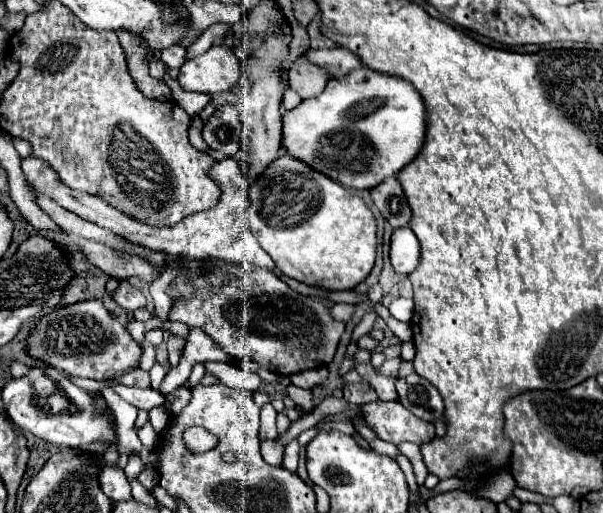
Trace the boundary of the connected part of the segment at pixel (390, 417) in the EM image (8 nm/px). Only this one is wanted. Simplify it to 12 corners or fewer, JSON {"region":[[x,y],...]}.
{"region":[[398,401],[362,405],[378,439],[428,443],[435,426]]}

